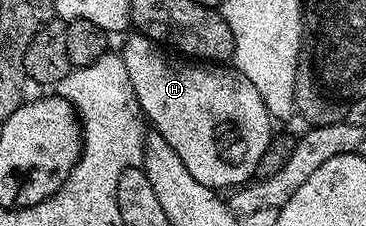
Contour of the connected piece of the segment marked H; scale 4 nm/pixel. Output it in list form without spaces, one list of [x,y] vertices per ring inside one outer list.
[[[131,31],[123,39],[121,56],[131,89],[135,92],[135,104],[150,128],[160,133],[165,143],[169,143],[169,147],[181,155],[181,163],[185,163],[189,175],[193,175],[197,183],[205,183],[216,191],[248,184],[255,177],[255,168],[261,163],[261,155],[265,155],[265,147],[269,147],[273,136],[273,118],[257,87],[253,87],[253,83],[249,83],[249,79],[245,79],[245,75],[241,75],[234,67],[223,63],[196,63],[191,59],[180,59],[143,33]]]

